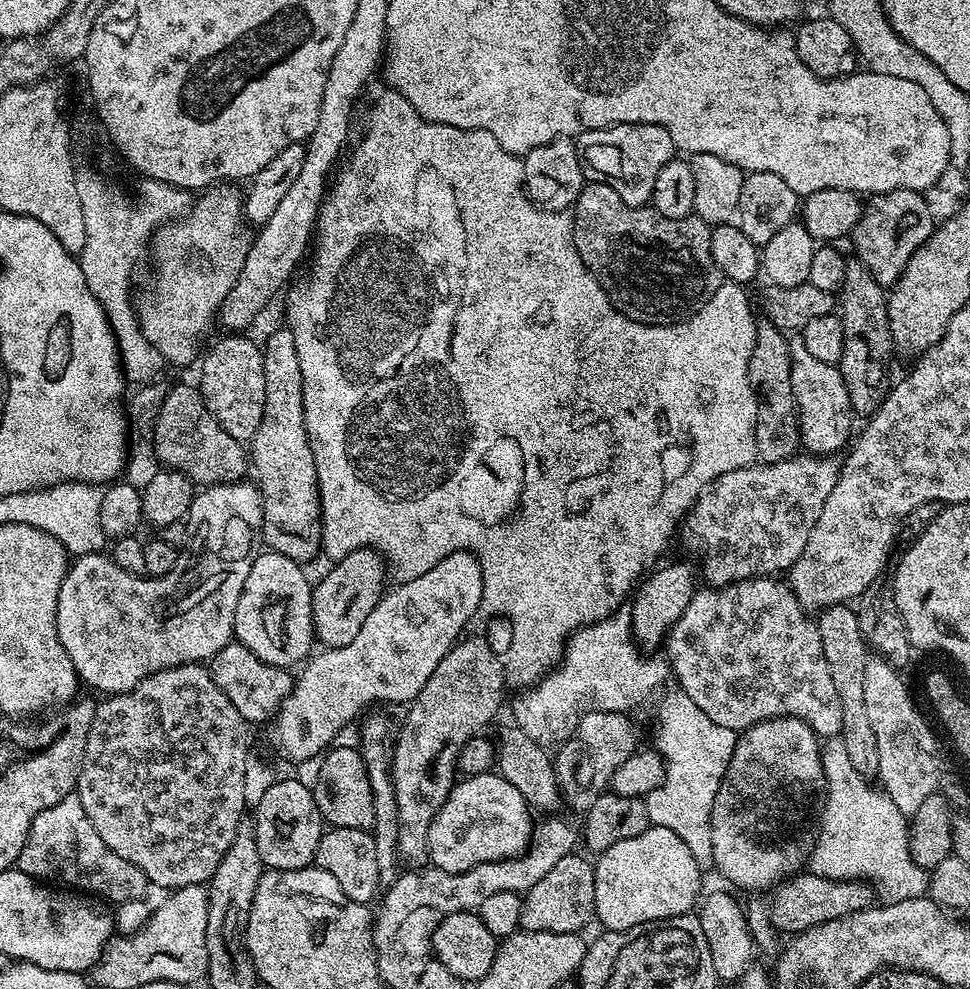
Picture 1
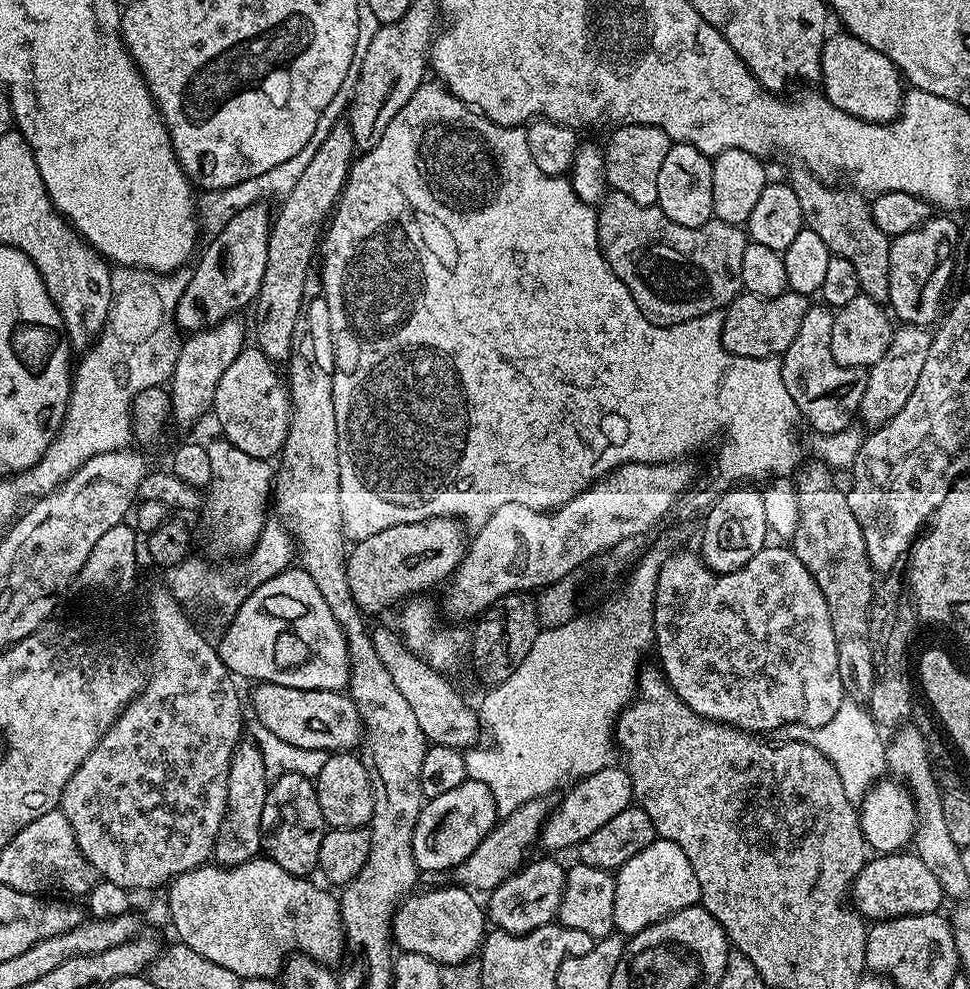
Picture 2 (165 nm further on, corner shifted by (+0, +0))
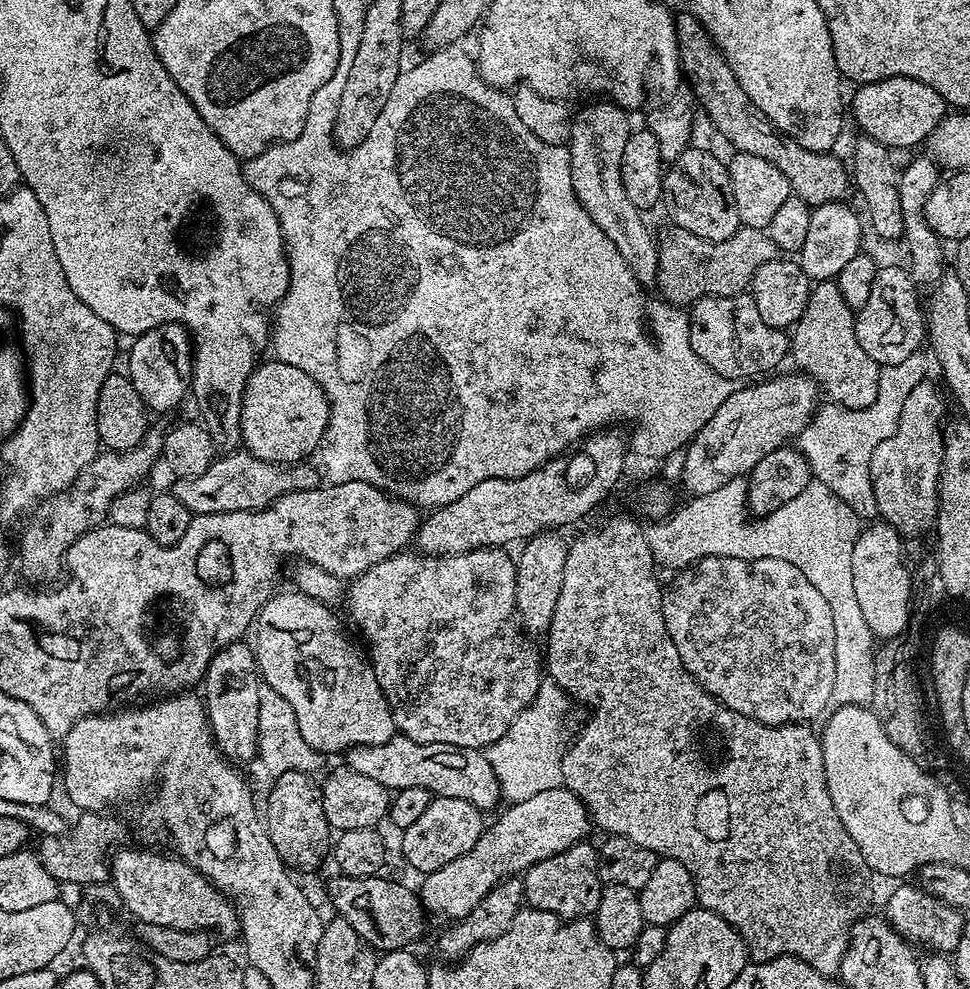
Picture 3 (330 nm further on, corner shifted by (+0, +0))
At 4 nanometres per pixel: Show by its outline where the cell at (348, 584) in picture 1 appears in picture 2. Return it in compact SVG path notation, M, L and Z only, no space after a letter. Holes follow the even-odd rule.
M439 516L417 524L386 526L386 530L378 530L378 534L370 534L370 538L355 541L347 553L348 565L346 566L346 578L350 578L352 583L354 602L358 602L358 606L365 614L372 614L372 612L380 612L383 608L390 607L391 604L399 605L409 598L419 597L427 593L424 592L427 588L447 581L462 562L466 551L464 528L465 525L461 521L451 516Z

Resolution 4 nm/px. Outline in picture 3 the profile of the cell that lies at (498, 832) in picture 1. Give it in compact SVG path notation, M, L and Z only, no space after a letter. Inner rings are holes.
M433 798L430 806L417 820L403 829L400 848L404 851L404 860L419 874L427 874L446 866L446 862L454 862L466 854L478 842L486 827L485 813L473 806L469 800L462 798Z

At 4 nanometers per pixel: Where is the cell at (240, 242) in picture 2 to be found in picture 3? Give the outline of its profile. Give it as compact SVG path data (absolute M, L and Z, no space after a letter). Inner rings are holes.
M160 324L140 333L131 341L126 375L134 390L144 402L145 408L156 412L168 412L189 395L194 363L194 340L189 329L182 324Z

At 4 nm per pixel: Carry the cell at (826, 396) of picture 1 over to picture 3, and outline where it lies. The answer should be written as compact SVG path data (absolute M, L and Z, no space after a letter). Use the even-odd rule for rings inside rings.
M822 280L811 285L808 294L808 305L799 323L797 323L790 332L790 360L796 363L801 373L815 380L819 391L828 395L827 399L831 403L850 410L862 410L868 408L874 402L874 398L878 398L878 390L880 389L880 370L881 365L874 362L874 358L870 358L870 354L866 354L866 350L862 350L862 342L858 342L858 334L856 333L856 312L846 302L846 298L842 298L842 290L838 290L835 280Z

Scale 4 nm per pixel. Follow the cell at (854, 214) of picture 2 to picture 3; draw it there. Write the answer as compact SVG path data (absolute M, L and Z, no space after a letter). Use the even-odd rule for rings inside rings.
M681 11L675 17L676 41L680 47L680 62L685 73L692 75L692 84L704 106L708 120L733 144L736 152L754 154L757 158L766 158L770 166L778 166L792 187L792 196L805 200L810 206L817 204L839 204L847 201L850 192L850 172L836 154L806 150L798 146L794 138L779 132L767 118L757 113L754 102L750 102L746 90L738 86L730 62L720 53L720 48L712 41L712 36L702 26L702 22L691 12Z

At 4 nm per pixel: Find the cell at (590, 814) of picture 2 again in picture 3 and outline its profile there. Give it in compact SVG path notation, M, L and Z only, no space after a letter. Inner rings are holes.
M563 786L554 790L542 790L534 798L526 798L517 804L509 803L508 809L485 827L484 833L474 842L466 854L446 862L438 870L423 877L424 885L418 888L420 903L429 913L437 912L440 916L449 916L449 921L460 920L494 886L503 880L511 880L533 868L538 862L581 843L590 829L588 808L568 788Z

